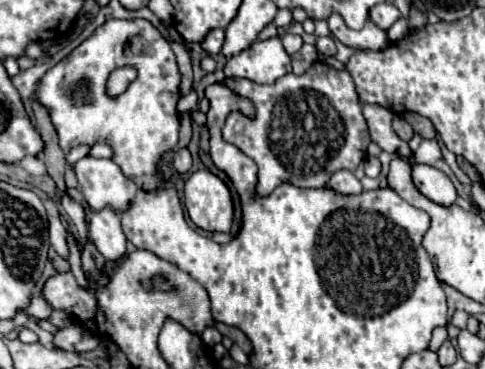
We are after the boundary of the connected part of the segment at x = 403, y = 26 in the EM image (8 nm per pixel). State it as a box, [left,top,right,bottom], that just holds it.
[388,18,408,42]

